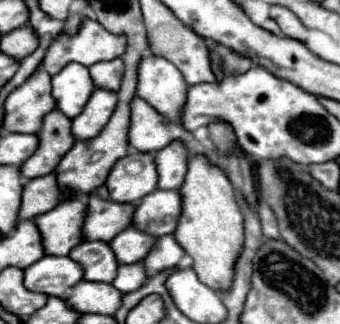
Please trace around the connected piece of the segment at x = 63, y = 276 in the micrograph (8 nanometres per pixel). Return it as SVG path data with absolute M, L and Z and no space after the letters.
M43 256L41 260L25 268L23 284L31 292L41 292L59 298L81 278L83 268L69 256Z

